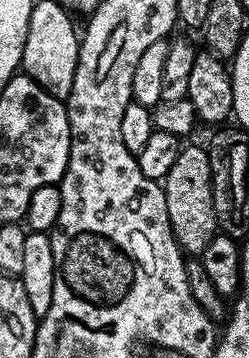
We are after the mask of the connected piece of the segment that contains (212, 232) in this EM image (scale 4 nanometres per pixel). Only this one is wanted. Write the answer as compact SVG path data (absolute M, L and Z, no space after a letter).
M185 144L174 162L174 167L170 167L170 171L164 176L162 184L174 239L185 254L204 254L208 244L218 236L207 148L203 144Z

